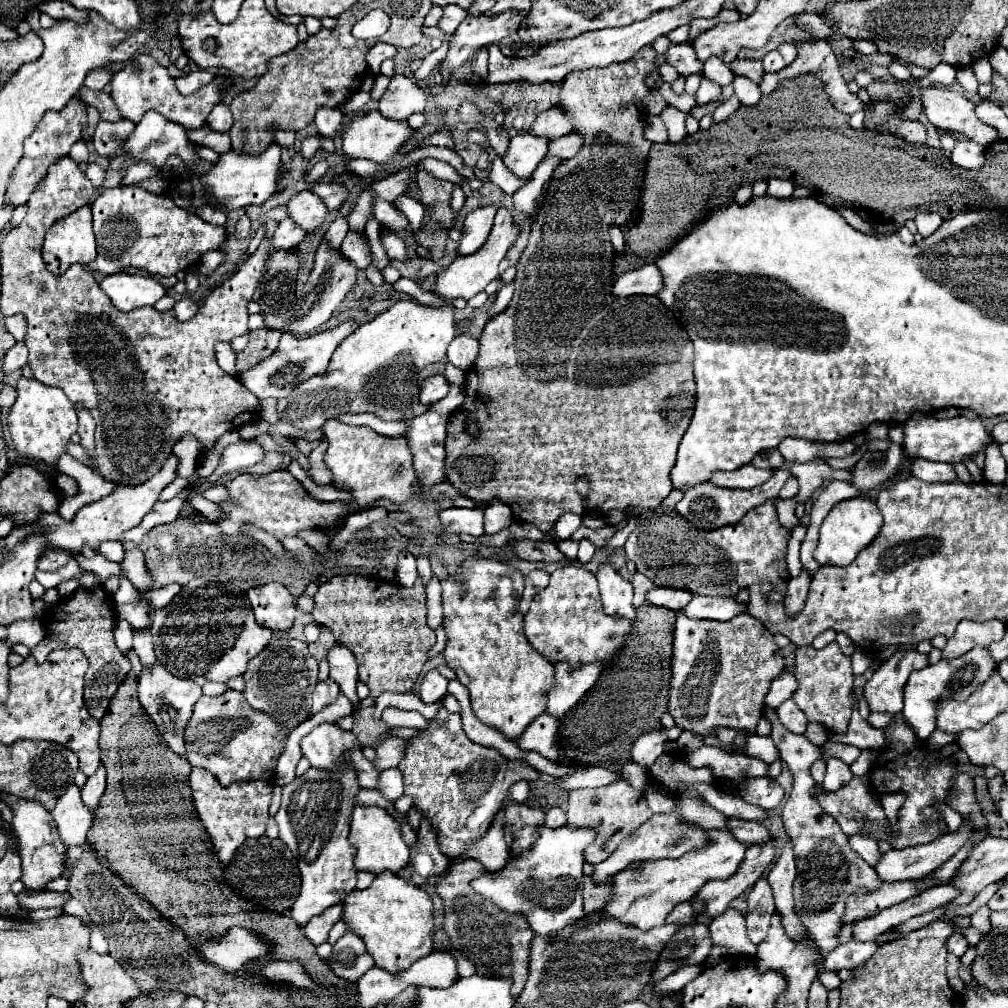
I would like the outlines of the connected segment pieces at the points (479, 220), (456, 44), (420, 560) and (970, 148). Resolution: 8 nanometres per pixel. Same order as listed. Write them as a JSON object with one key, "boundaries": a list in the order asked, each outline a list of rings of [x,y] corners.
{"boundaries":[[[[485,206],[477,208],[471,214],[467,214],[461,230],[461,242],[457,248],[457,254],[475,254],[487,240],[491,226],[493,226],[493,216],[495,216],[497,206]]],[[[503,12],[489,18],[467,16],[465,22],[455,30],[449,42],[449,52],[439,64],[439,72],[443,74],[443,78],[449,80],[451,72],[463,66],[467,60],[471,60],[479,48],[509,40],[519,28],[523,16],[525,14],[515,14],[515,12]]],[[[419,554],[419,556],[417,556],[417,568],[419,568],[419,576],[421,576],[423,582],[427,584],[427,580],[433,576],[433,572],[431,572],[431,564],[429,564],[429,556]]],[[[957,140],[955,148],[951,150],[951,162],[965,170],[979,170],[985,162],[983,148],[973,140]]]]}

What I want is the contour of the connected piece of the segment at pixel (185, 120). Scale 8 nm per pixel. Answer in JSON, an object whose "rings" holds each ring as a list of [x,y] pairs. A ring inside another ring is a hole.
{"rings":[[[139,54],[135,56],[123,70],[119,70],[113,78],[111,78],[111,98],[115,100],[115,104],[119,106],[119,112],[123,114],[123,118],[131,120],[131,122],[139,122],[139,118],[147,112],[147,110],[157,110],[161,112],[167,120],[171,122],[179,122],[185,128],[201,128],[207,122],[207,116],[211,112],[211,108],[221,100],[221,86],[219,80],[213,80],[211,84],[203,86],[201,90],[197,90],[191,96],[181,96],[175,80],[169,76],[167,68],[163,68],[153,56],[149,54]]]}

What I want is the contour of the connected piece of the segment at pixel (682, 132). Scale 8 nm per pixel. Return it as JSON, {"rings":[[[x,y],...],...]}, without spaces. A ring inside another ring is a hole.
{"rings":[[[667,106],[659,116],[661,116],[661,120],[665,122],[665,126],[669,130],[669,142],[681,142],[687,136],[687,130],[685,130],[687,114],[685,112],[681,112],[673,106]]]}

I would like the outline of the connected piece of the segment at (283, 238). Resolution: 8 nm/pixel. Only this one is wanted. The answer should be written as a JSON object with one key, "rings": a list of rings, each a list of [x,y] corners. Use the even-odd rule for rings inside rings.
{"rings":[[[285,218],[283,222],[279,222],[275,234],[273,234],[273,248],[281,250],[281,248],[293,248],[299,246],[305,240],[307,232],[297,226],[291,218]]]}

